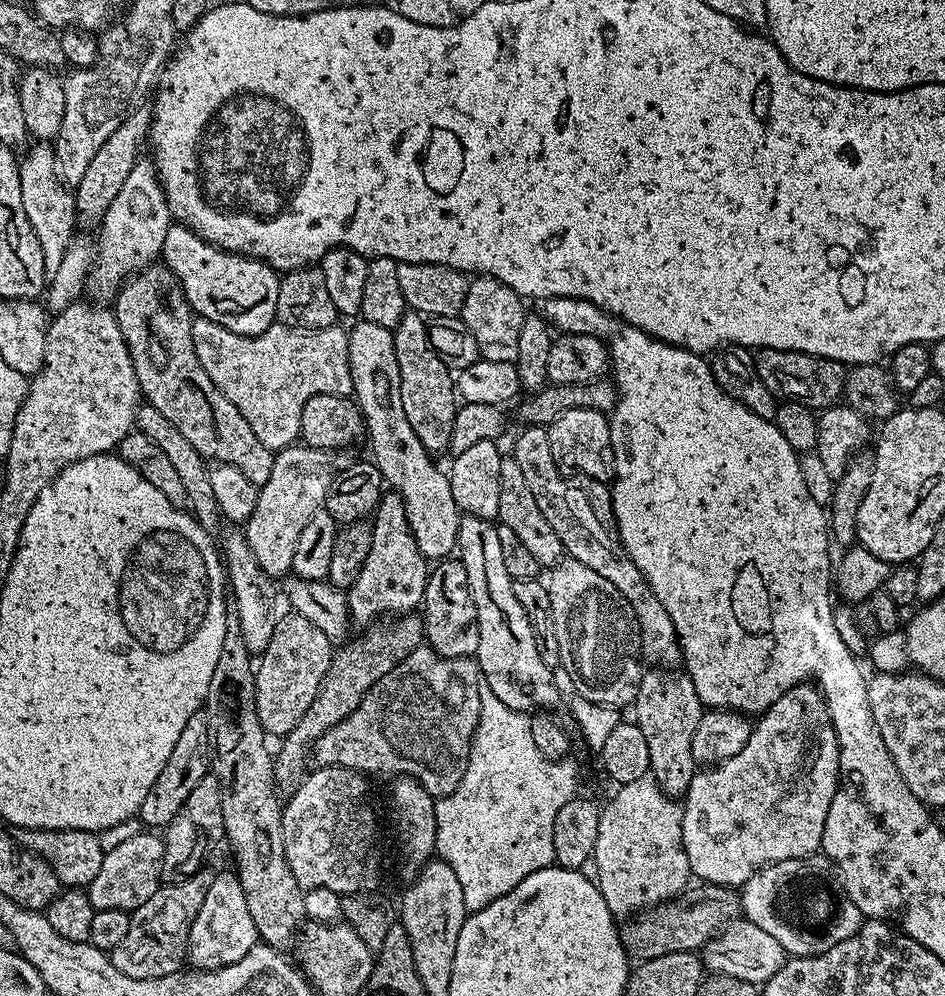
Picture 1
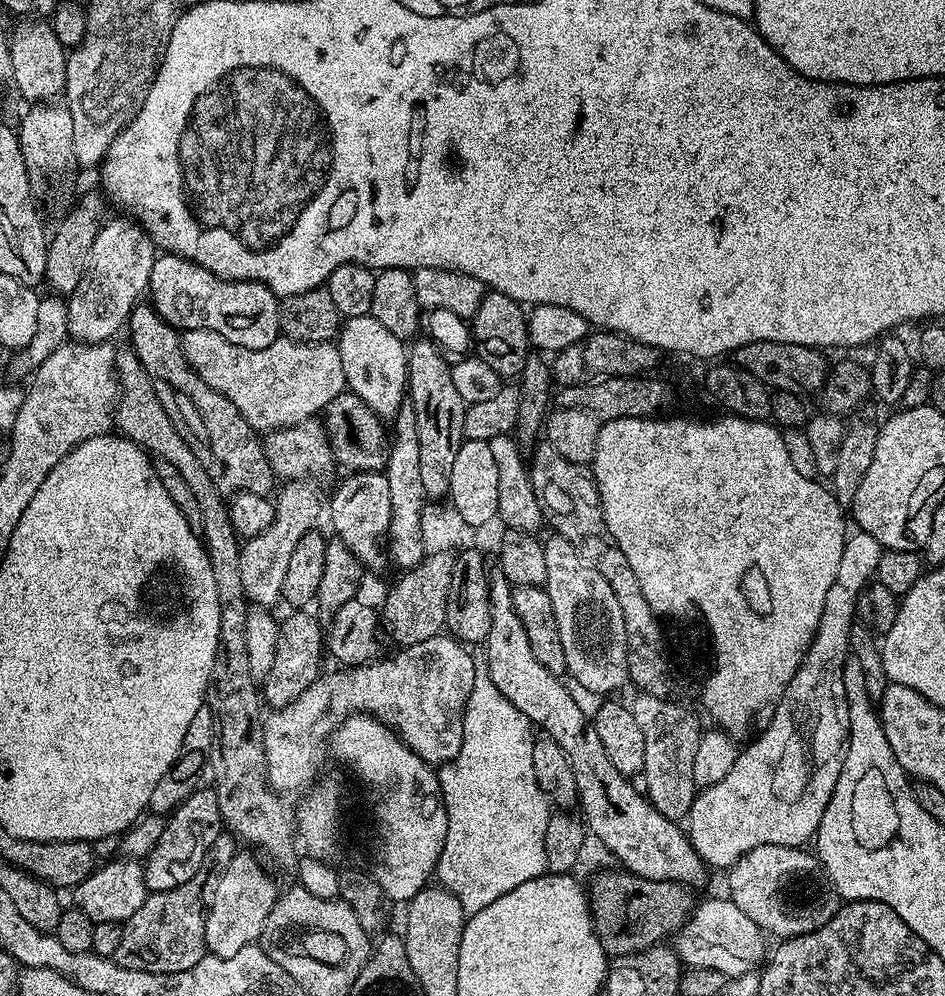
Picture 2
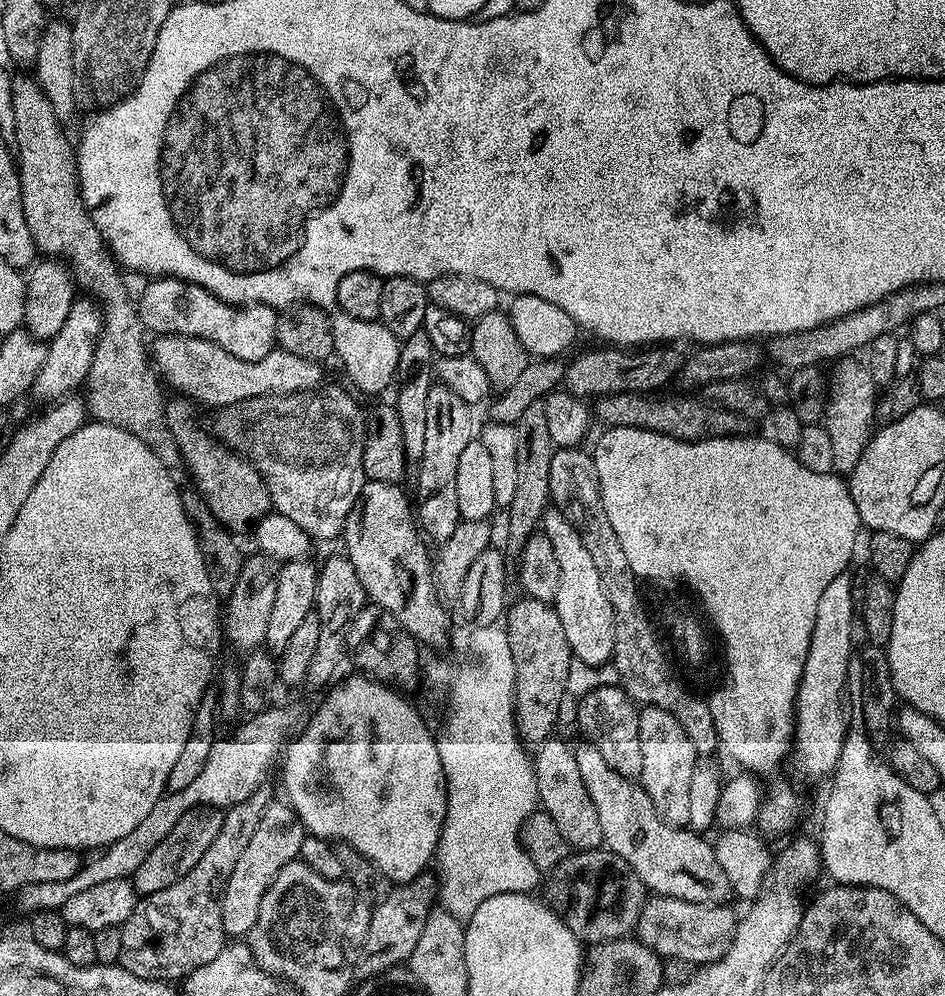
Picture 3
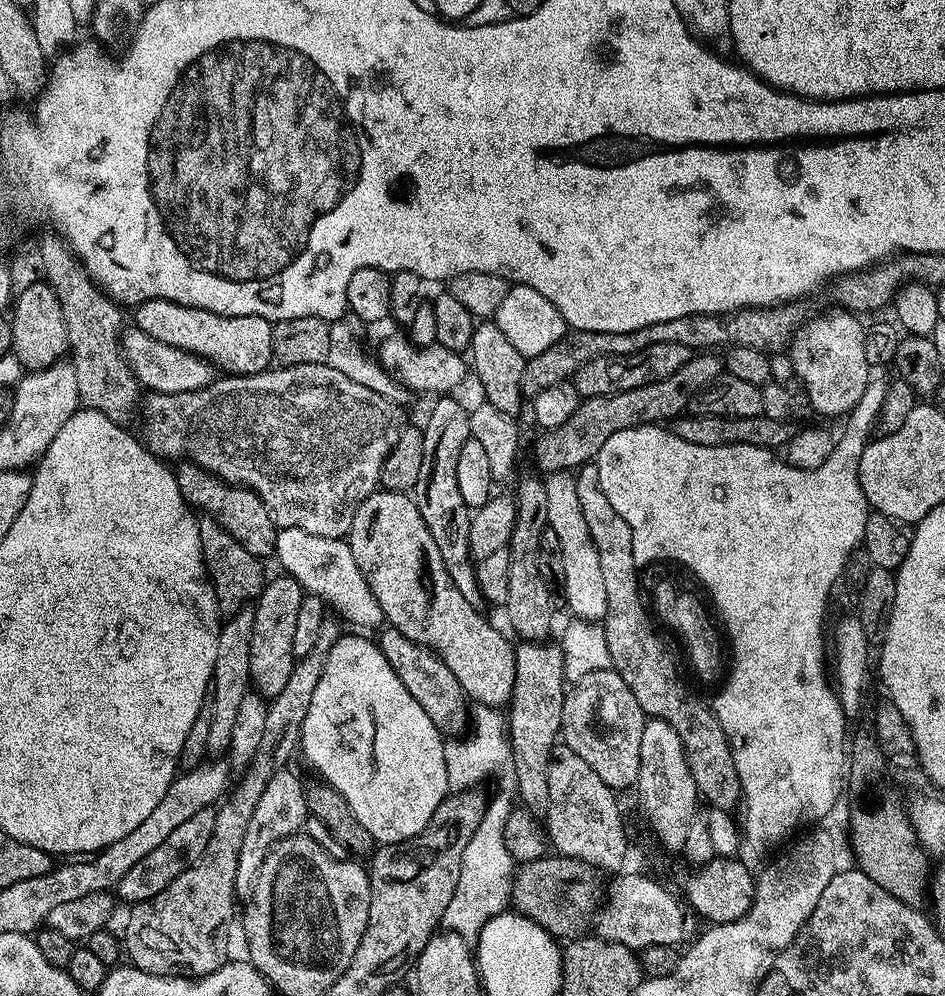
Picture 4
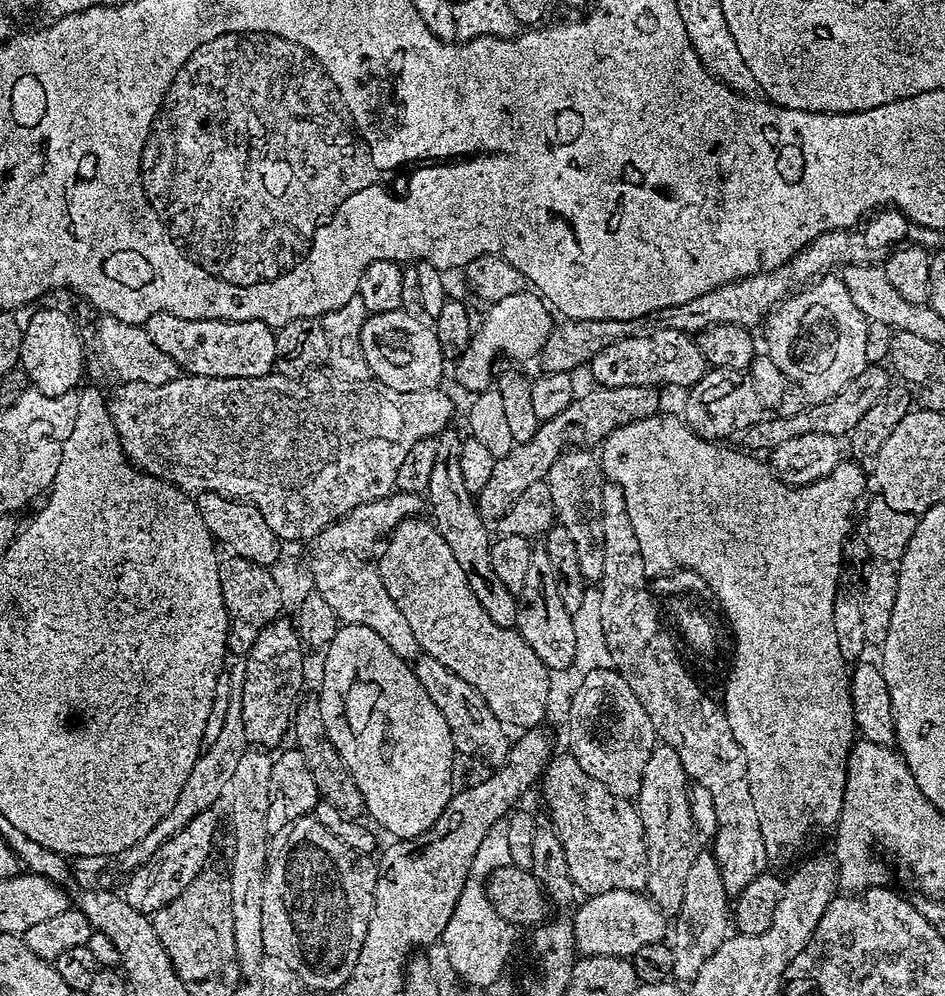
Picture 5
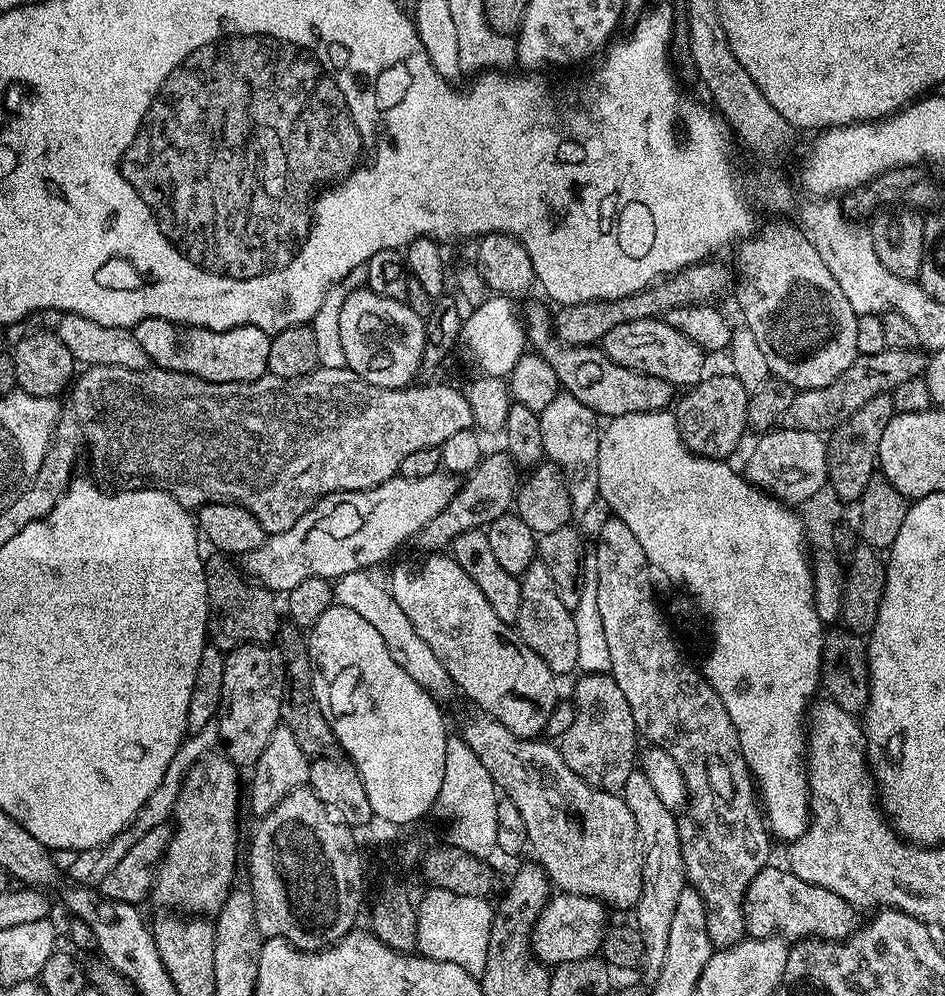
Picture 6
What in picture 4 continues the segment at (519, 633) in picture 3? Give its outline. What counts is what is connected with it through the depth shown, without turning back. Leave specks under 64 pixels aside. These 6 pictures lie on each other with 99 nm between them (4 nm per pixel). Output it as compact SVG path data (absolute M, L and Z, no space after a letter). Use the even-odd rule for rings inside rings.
M520 642L515 645L514 690L506 708L506 740L510 745L510 768L516 771L516 788L520 791L521 802L524 803L521 805L536 818L544 818L548 814L548 767L552 761L552 751L556 749L562 736L560 727L566 691L563 650L559 643L552 643Z

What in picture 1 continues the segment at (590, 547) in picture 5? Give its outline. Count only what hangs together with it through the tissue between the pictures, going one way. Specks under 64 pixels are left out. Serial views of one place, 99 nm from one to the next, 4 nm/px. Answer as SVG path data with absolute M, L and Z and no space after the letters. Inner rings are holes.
M571 558L561 559L560 563L551 569L552 577L547 577L548 593L550 594L550 610L554 614L554 630L558 634L558 646L560 647L560 664L562 668L568 671L568 676L572 679L574 687L580 691L579 695L590 701L591 704L605 704L607 708L615 708L624 710L624 707L635 705L636 695L638 694L638 686L642 675L642 657L640 655L640 629L636 627L636 615L630 606L630 602L626 598L622 598L622 594L618 594L618 590L614 590L614 586L606 578L602 578L602 574L594 574L594 570L590 570L590 566L582 566L582 562Z

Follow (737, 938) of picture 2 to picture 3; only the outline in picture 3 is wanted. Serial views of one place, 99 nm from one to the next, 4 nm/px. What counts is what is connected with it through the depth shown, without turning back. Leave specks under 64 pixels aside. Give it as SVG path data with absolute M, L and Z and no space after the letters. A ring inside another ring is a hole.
M653 895L644 901L644 912L636 924L635 935L643 944L650 946L650 950L654 950L662 958L669 960L682 958L693 966L703 966L712 964L724 957L724 951L730 946L732 936L736 933L737 919L737 913L732 913L724 904L695 904L694 902L679 900L673 896Z

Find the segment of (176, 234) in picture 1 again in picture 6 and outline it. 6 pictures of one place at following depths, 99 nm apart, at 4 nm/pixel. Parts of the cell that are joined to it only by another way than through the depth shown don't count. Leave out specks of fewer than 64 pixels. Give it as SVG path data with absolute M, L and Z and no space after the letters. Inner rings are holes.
M146 318L131 329L133 338L146 350L149 361L157 368L197 376L210 382L250 382L268 372L272 336L254 326L215 332L209 328L191 328L166 318Z

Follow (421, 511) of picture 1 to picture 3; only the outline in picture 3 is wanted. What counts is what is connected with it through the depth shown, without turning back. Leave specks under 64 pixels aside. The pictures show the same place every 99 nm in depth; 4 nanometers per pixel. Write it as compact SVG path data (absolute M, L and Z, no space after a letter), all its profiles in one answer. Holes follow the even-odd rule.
M339 310L333 311L331 318L332 333L334 334L334 352L337 357L340 355L340 364L344 367L345 374L352 379L353 385L351 384L351 387L353 389L361 388L364 392L384 392L388 387L391 389L397 379L396 367L399 362L401 341L397 340L394 334L390 334L390 330L386 330L386 326L381 324L379 320L350 318L350 314Z

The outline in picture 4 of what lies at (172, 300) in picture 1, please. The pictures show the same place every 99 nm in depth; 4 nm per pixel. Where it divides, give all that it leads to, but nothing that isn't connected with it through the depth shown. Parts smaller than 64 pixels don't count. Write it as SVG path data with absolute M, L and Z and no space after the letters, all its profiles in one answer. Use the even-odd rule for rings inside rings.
M180 462L174 468L178 490L182 490L182 498L188 507L197 513L214 518L230 538L238 542L238 546L246 546L250 554L258 558L271 557L276 551L276 533L278 531L275 522L270 518L262 498L258 498L256 492L249 488L242 488L238 484L228 484L220 480L214 474L210 474L202 466L191 462Z

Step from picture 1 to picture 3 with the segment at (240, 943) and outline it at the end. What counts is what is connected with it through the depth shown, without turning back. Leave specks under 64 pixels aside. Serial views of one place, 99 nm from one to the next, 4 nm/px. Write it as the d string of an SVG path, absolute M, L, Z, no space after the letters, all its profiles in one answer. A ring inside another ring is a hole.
M273 799L266 810L262 810L258 830L254 830L246 850L242 850L242 858L238 858L238 863L234 865L234 874L230 874L224 894L220 897L225 937L244 938L251 932L254 922L258 922L258 910L270 882L274 882L282 866L299 857L305 835L304 826L297 820L295 810L283 799Z

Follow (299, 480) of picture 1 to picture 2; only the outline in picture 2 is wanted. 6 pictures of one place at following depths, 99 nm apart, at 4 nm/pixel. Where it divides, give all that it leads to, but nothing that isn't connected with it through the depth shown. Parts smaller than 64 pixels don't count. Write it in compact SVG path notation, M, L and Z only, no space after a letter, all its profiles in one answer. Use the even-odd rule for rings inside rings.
M288 482L280 493L274 496L276 513L272 521L257 536L249 536L243 541L240 550L240 569L242 570L242 590L249 601L257 608L271 609L271 604L281 603L286 582L286 570L290 554L298 546L302 534L313 531L316 519L320 516L320 500L300 482Z

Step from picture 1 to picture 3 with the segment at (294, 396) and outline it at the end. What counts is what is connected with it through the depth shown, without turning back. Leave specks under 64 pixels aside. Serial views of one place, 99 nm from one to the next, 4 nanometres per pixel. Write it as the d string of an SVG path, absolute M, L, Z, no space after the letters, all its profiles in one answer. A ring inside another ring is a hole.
M157 335L153 340L156 341L151 341L150 359L163 383L169 389L177 388L180 391L177 393L197 405L209 404L212 410L222 409L227 404L240 404L255 396L303 392L321 383L321 365L314 360L298 358L298 354L274 350L266 354L266 358L258 358L258 362L246 362L202 338Z

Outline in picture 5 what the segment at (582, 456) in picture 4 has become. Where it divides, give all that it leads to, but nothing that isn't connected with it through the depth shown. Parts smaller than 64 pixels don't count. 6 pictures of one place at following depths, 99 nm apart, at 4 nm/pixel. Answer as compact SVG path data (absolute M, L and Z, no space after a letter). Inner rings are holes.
M646 384L592 386L589 392L583 392L573 396L570 406L566 406L558 418L543 421L534 438L521 444L513 443L510 451L495 457L489 481L475 497L476 509L485 521L495 521L507 510L510 502L514 502L514 498L526 490L526 486L534 486L534 482L544 480L552 463L565 450L573 446L599 445L615 428L650 418L661 411L660 396L656 393L659 391Z

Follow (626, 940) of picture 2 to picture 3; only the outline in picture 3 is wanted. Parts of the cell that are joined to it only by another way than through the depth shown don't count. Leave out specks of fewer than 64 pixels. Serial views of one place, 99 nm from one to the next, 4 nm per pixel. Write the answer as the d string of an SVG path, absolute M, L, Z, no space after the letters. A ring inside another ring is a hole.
M604 846L573 851L558 867L552 869L547 880L547 903L584 946L605 944L611 940L631 937L644 912L644 901L650 896L648 889L638 878L638 874L634 874L634 870L630 870L630 866L626 866L626 862L618 858L618 854L608 851Z

